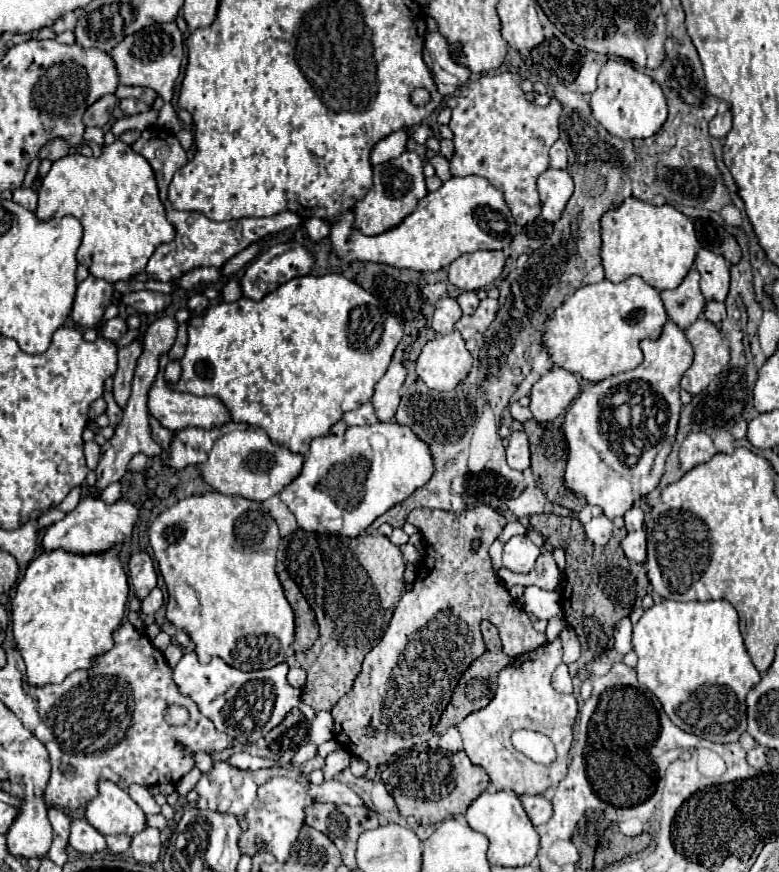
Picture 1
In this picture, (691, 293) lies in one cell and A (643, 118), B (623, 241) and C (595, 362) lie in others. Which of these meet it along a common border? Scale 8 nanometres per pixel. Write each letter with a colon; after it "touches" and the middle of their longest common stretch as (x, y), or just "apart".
A: apart
B: touches (680, 283)
C: touches (663, 305)

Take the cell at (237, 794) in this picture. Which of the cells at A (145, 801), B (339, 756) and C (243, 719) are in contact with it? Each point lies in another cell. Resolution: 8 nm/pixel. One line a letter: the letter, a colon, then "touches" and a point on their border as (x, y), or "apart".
A: apart
B: apart
C: apart

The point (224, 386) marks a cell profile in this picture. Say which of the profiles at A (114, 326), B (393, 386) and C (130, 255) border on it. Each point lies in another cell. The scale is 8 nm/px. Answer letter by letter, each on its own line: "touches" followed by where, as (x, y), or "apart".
A: apart
B: touches (379, 380)
C: apart

